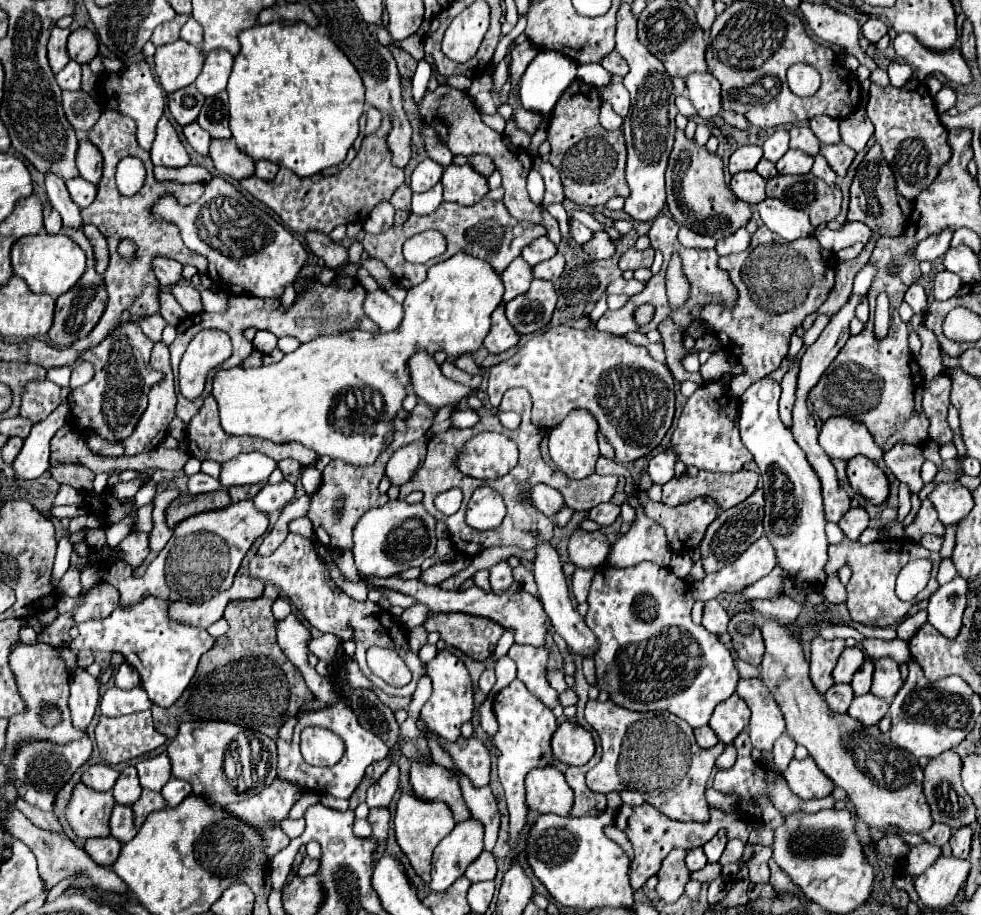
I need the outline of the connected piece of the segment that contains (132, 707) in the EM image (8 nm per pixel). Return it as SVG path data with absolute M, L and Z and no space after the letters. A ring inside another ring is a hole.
M136 686L132 690L120 690L120 688L108 688L100 698L100 712L104 716L122 716L132 714L136 710L148 710L152 702L148 700L146 692Z

